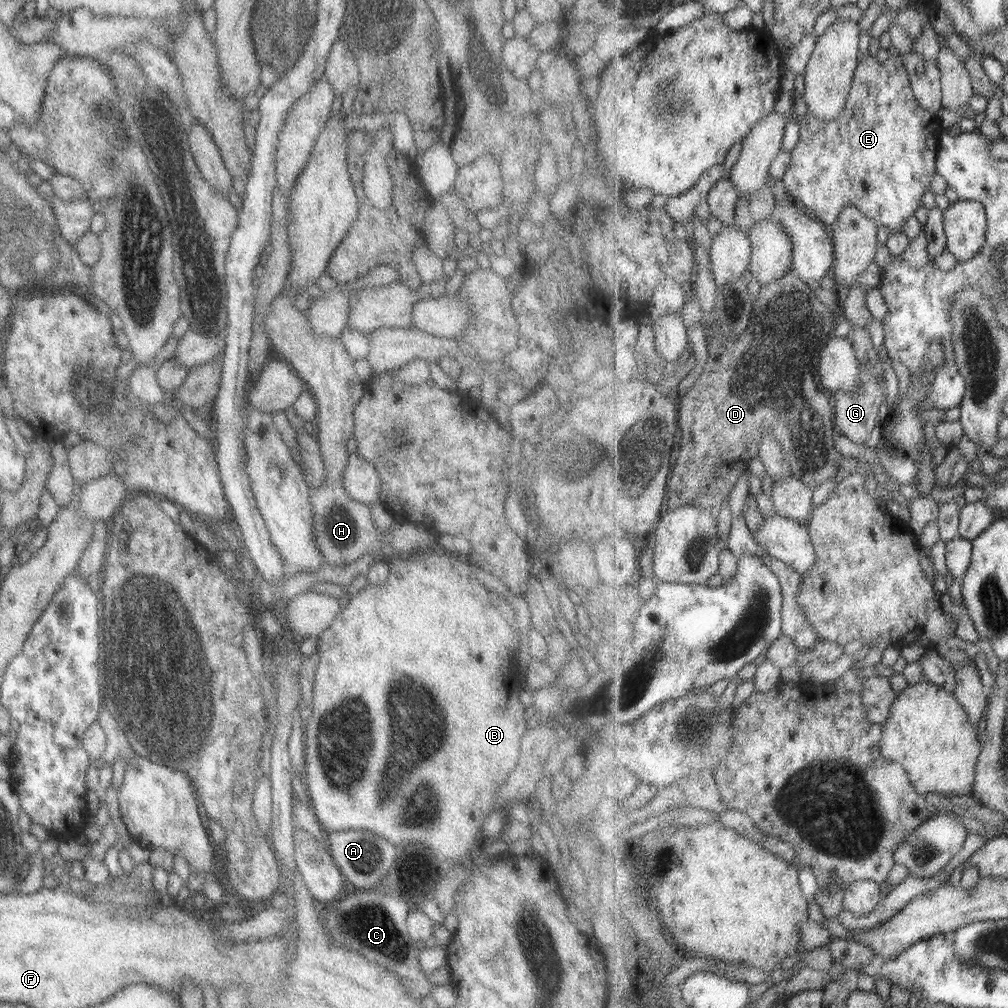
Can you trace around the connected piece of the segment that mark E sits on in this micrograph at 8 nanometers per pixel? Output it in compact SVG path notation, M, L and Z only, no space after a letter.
M871 49L856 68L848 104L840 117L825 121L807 113L799 123L800 141L792 150L783 186L788 196L803 203L803 209L810 215L831 226L846 207L856 207L892 233L899 233L907 218L916 217L925 192L930 191L933 178L938 174L939 136L945 128L941 127L936 113L925 110L917 100L900 52L881 63Z

